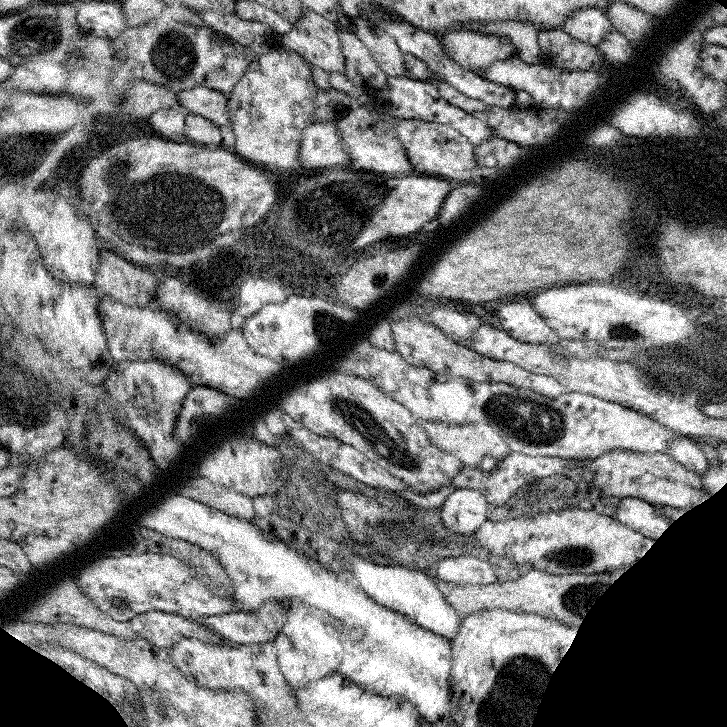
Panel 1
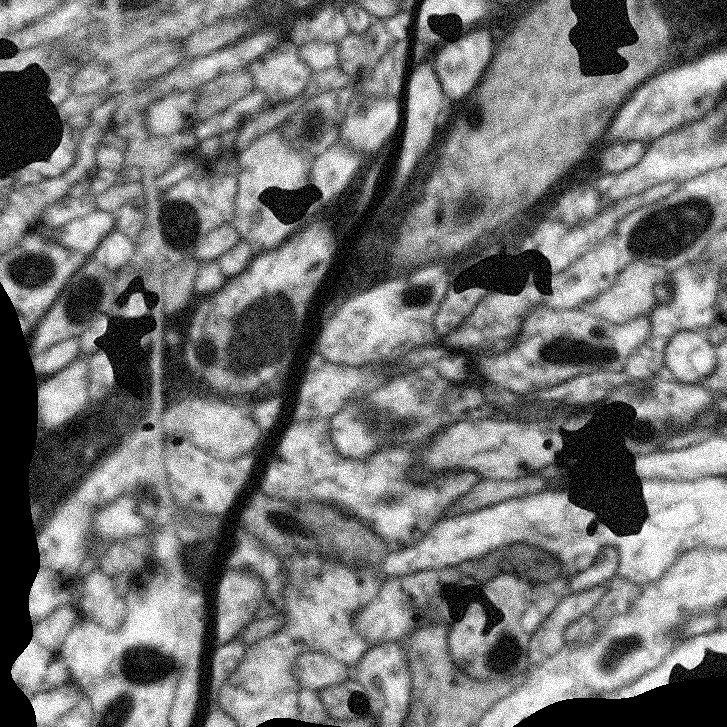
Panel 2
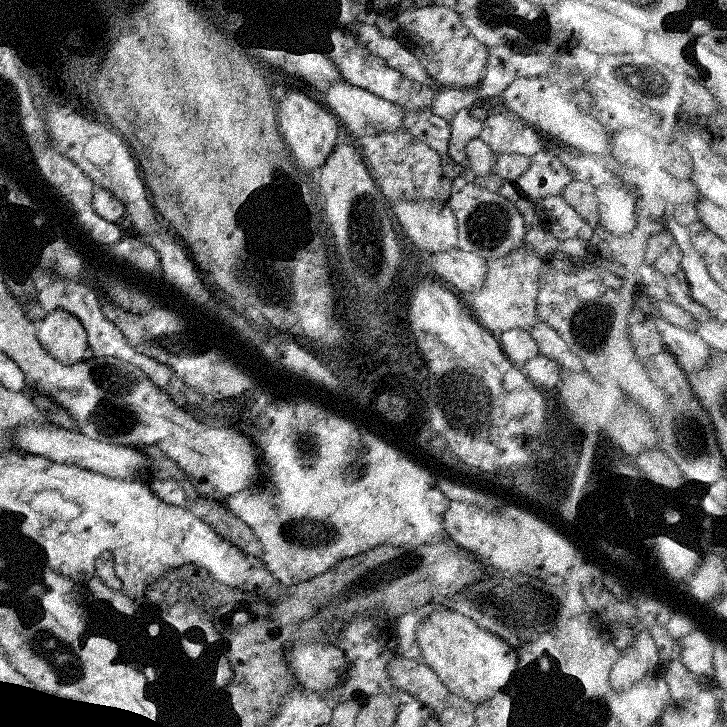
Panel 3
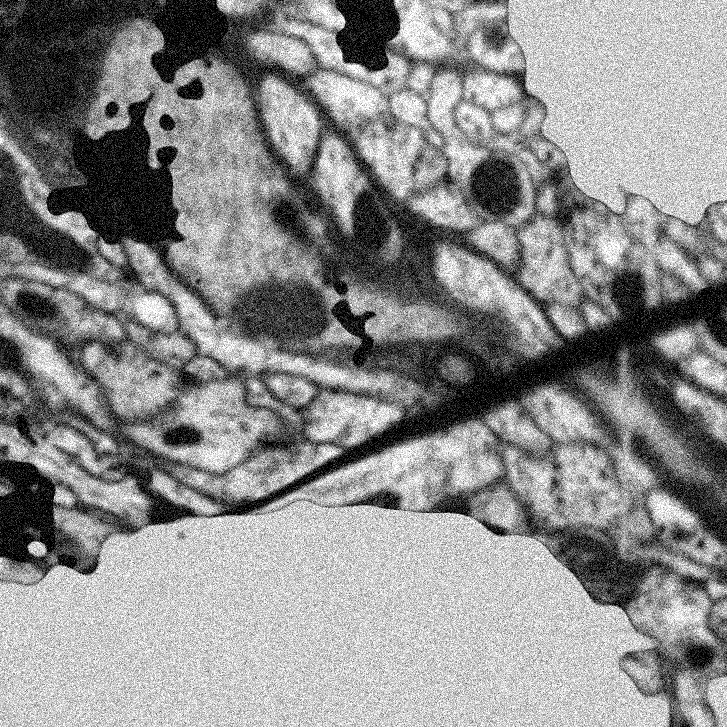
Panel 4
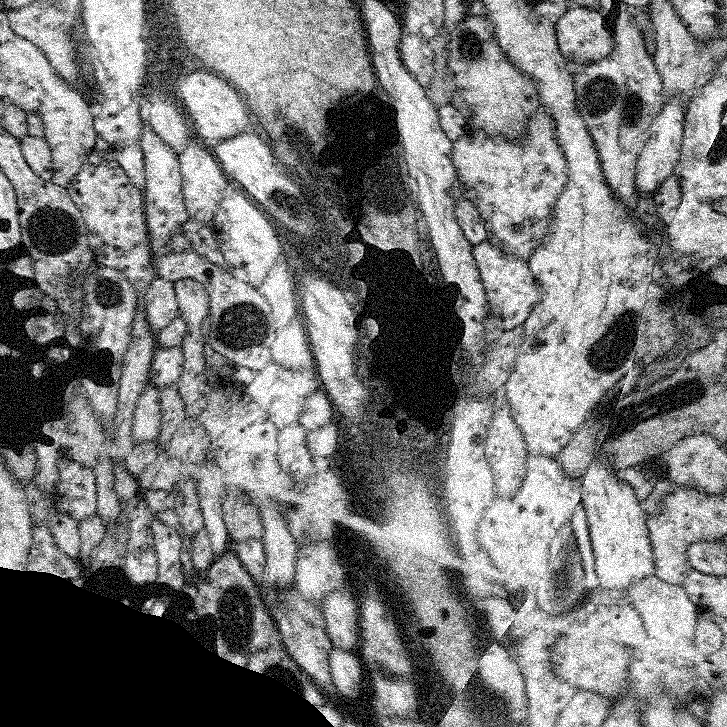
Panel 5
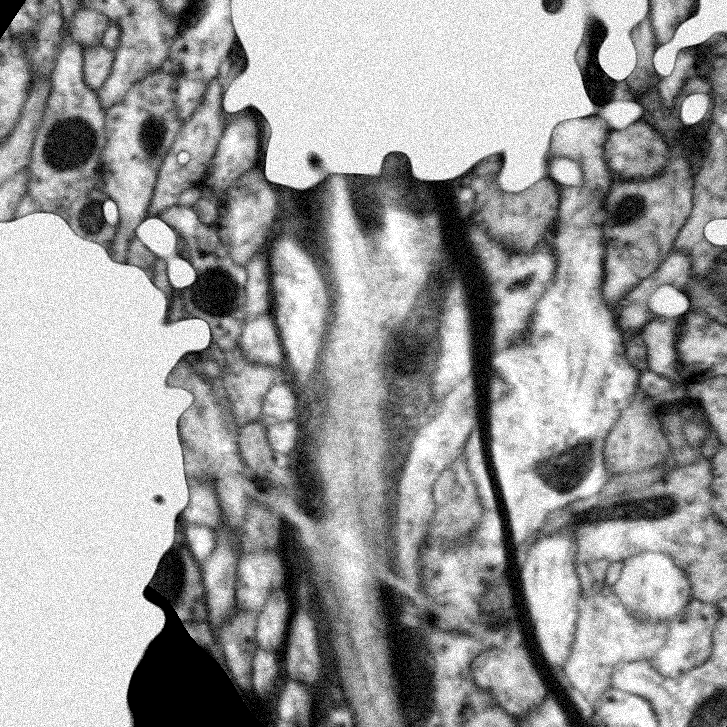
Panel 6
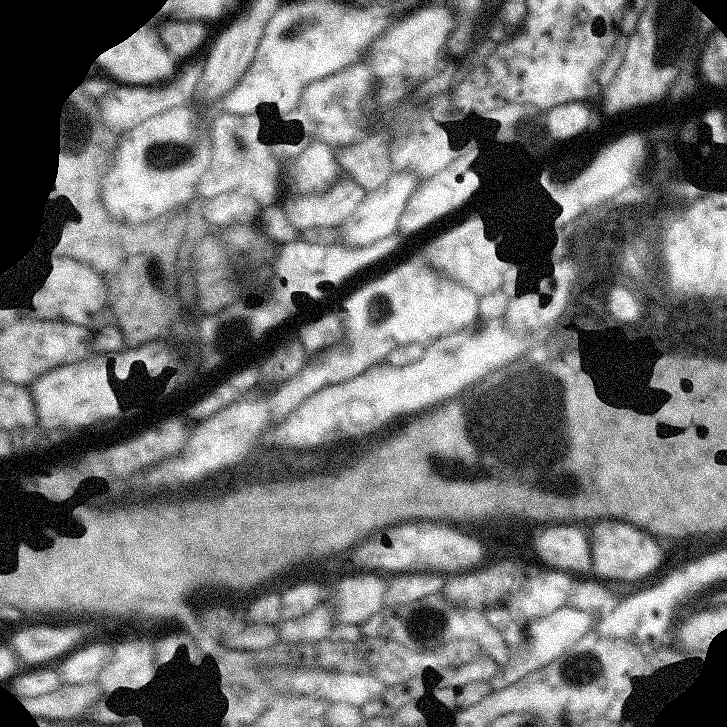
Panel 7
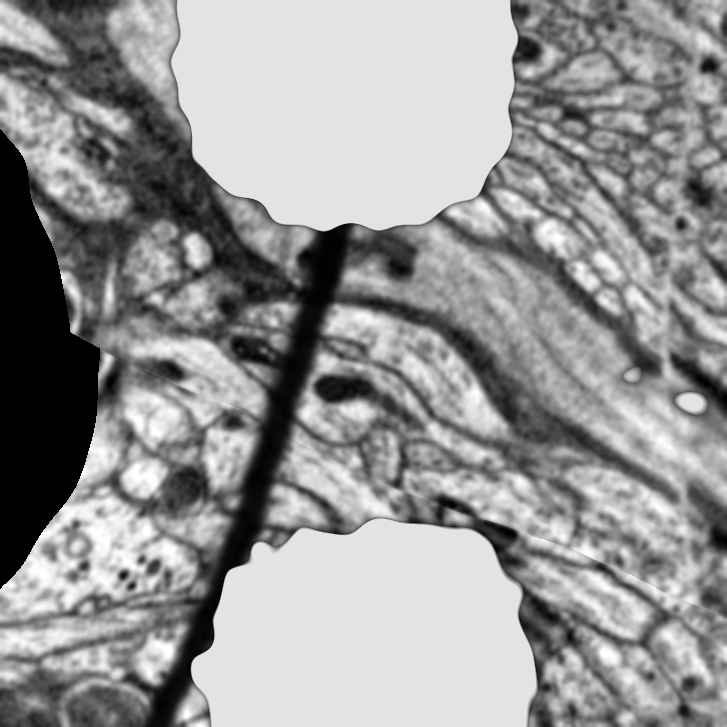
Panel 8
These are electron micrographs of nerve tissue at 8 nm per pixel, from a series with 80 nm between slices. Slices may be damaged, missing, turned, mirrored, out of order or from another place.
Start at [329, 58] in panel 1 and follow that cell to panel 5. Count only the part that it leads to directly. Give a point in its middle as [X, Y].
[167, 365]

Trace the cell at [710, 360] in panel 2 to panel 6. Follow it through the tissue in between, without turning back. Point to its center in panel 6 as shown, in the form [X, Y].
[634, 151]

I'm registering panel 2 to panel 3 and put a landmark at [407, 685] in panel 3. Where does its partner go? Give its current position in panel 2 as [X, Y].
[280, 633]

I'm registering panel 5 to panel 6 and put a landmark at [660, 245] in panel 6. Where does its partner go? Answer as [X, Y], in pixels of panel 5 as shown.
[645, 119]

